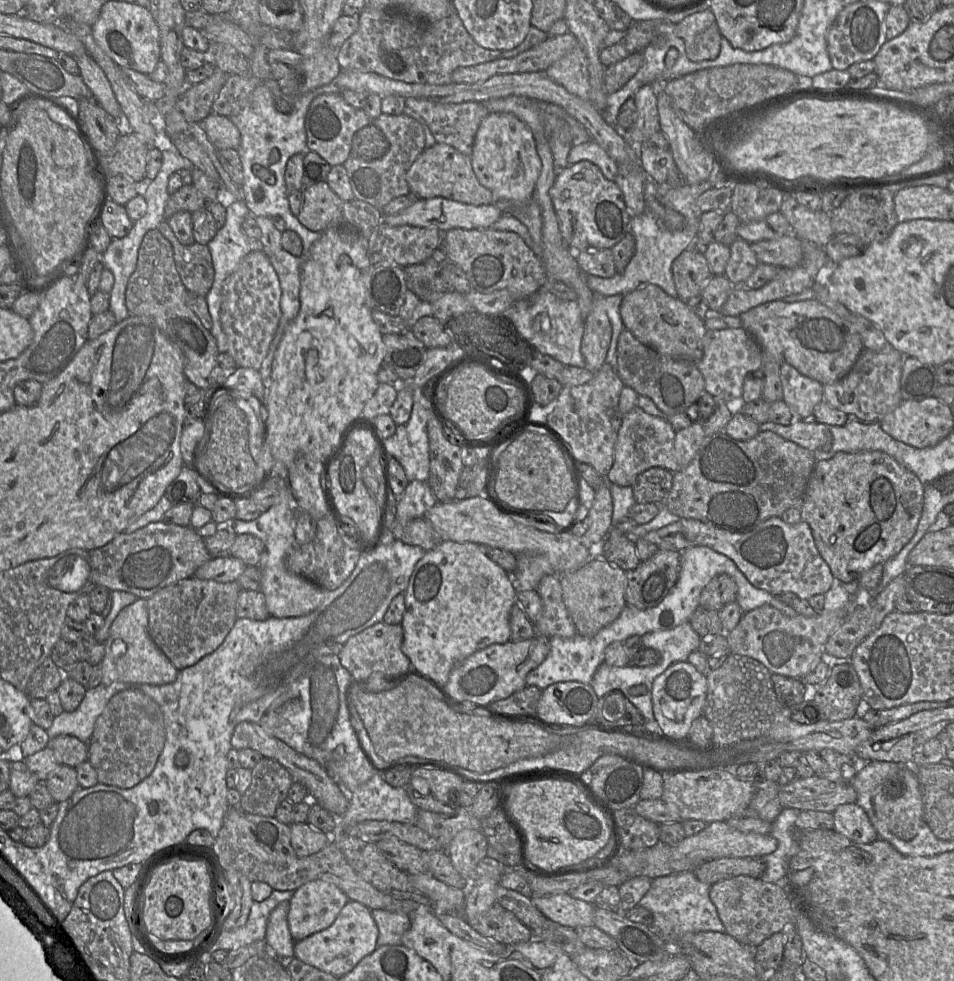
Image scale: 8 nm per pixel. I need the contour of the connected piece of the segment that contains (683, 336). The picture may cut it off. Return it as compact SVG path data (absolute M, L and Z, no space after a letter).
M648 284L623 295L620 315L624 328L657 352L695 364L703 357L703 339L707 331L704 320L685 301L670 296L659 286Z

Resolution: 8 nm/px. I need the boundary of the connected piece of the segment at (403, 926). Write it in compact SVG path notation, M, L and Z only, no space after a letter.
M380 909L371 910L378 926L377 947L383 945L400 945L402 936L410 928L410 916Z

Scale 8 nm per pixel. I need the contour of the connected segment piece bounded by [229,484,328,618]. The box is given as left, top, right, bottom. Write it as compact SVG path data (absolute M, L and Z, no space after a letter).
M288 484L288 487L280 494L279 501L257 519L252 521L234 519L229 524L236 535L251 534L263 542L264 551L258 565L261 572L260 591L265 597L270 616L276 618L300 617L313 612L322 604L326 591L328 591L314 582L292 573L286 567L286 557L296 546L296 509L300 508Z

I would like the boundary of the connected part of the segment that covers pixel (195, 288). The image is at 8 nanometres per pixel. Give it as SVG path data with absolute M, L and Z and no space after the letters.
M166 220L160 223L158 230L172 245L176 269L186 290L205 297L214 281L214 267L208 246L197 242L192 245L181 244Z

